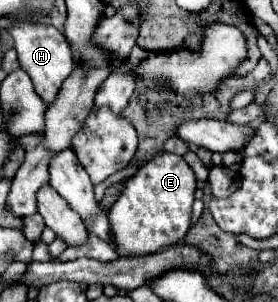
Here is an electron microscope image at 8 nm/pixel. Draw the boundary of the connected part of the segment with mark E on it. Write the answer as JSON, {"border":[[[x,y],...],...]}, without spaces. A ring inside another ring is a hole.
{"border":[[[159,152],[125,182],[117,202],[109,210],[113,238],[119,256],[145,256],[163,246],[179,242],[191,228],[191,206],[195,200],[197,178],[183,156]]]}

